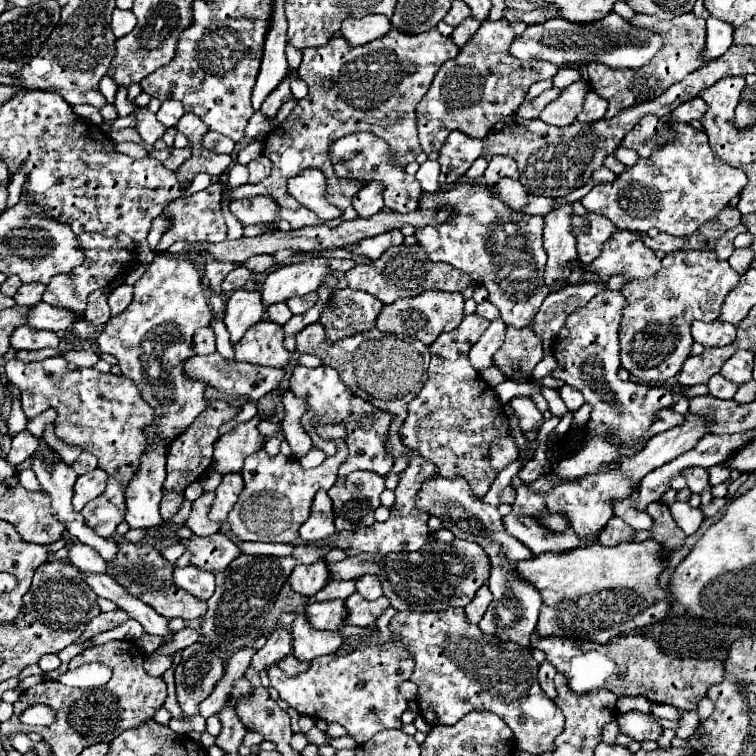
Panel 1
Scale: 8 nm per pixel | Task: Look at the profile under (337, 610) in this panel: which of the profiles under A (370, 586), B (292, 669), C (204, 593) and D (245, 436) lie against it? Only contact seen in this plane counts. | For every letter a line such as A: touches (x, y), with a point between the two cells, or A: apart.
A: apart
B: apart
C: apart
D: apart

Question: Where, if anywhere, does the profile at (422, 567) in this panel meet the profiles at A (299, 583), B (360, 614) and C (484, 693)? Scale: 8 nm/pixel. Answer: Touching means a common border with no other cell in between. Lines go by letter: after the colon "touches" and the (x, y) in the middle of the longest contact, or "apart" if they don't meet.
A: touches (328, 572)
B: touches (387, 598)
C: touches (431, 611)

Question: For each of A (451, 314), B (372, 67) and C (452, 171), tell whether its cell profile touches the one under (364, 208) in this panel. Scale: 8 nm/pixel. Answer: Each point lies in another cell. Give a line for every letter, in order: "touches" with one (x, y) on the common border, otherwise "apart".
A: apart
B: touches (351, 201)
C: apart

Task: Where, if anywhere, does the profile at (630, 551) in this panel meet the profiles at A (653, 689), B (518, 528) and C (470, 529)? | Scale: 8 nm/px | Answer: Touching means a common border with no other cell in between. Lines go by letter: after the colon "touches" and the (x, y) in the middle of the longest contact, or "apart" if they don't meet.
A: touches (580, 639)
B: touches (560, 553)
C: touches (531, 585)

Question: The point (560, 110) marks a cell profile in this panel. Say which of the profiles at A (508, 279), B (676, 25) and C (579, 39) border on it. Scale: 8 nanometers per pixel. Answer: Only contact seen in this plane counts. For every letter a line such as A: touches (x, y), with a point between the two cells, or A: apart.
A: apart
B: touches (588, 81)
C: apart

